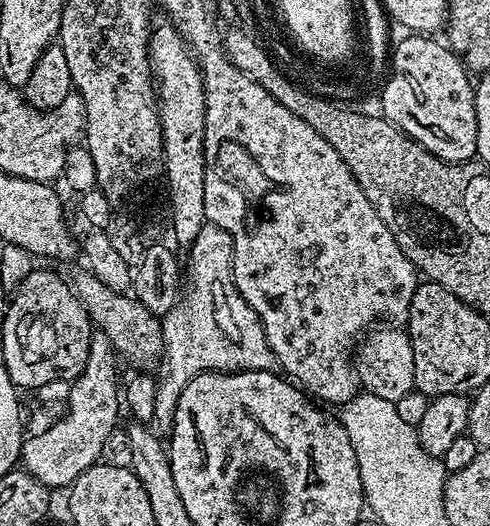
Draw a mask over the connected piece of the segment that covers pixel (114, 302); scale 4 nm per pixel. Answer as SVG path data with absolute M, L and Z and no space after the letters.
M89 270L69 273L68 279L76 298L90 316L91 325L108 334L115 352L123 361L131 360L138 370L150 370L153 364L155 367L161 361L166 339L162 336L162 320L159 317L151 314L133 295L110 289Z

